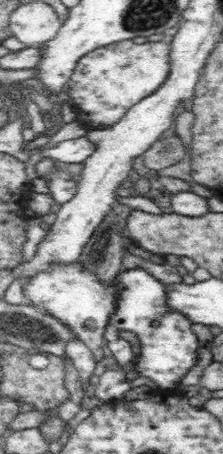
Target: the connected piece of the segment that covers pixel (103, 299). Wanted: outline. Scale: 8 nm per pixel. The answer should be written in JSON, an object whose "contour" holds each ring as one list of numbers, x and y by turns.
{"contour":[[77,260,74,263,55,265,51,270,35,274,35,278,29,284,25,284,25,296,31,300,31,304,37,306,37,309,65,323,65,326,91,349,96,363,104,361,103,333,108,326,109,318,116,310,115,286,105,288,95,274,85,271,81,262]]}

